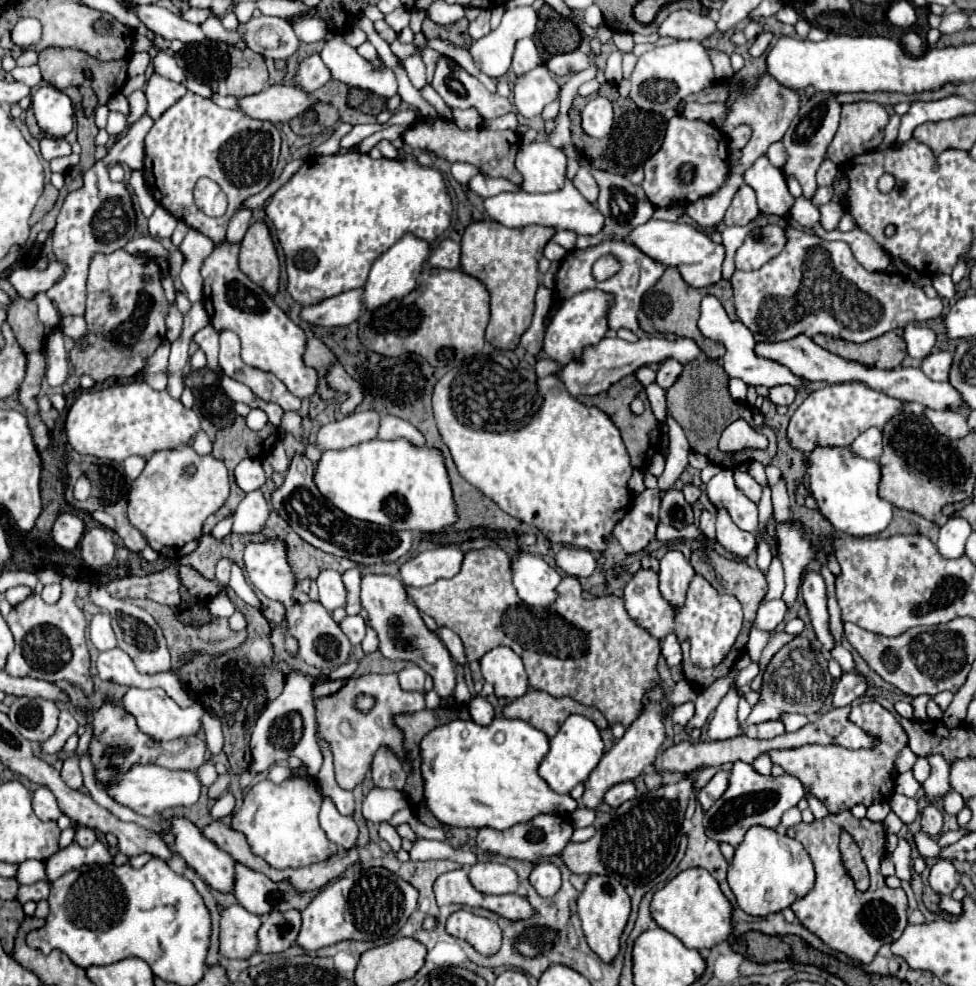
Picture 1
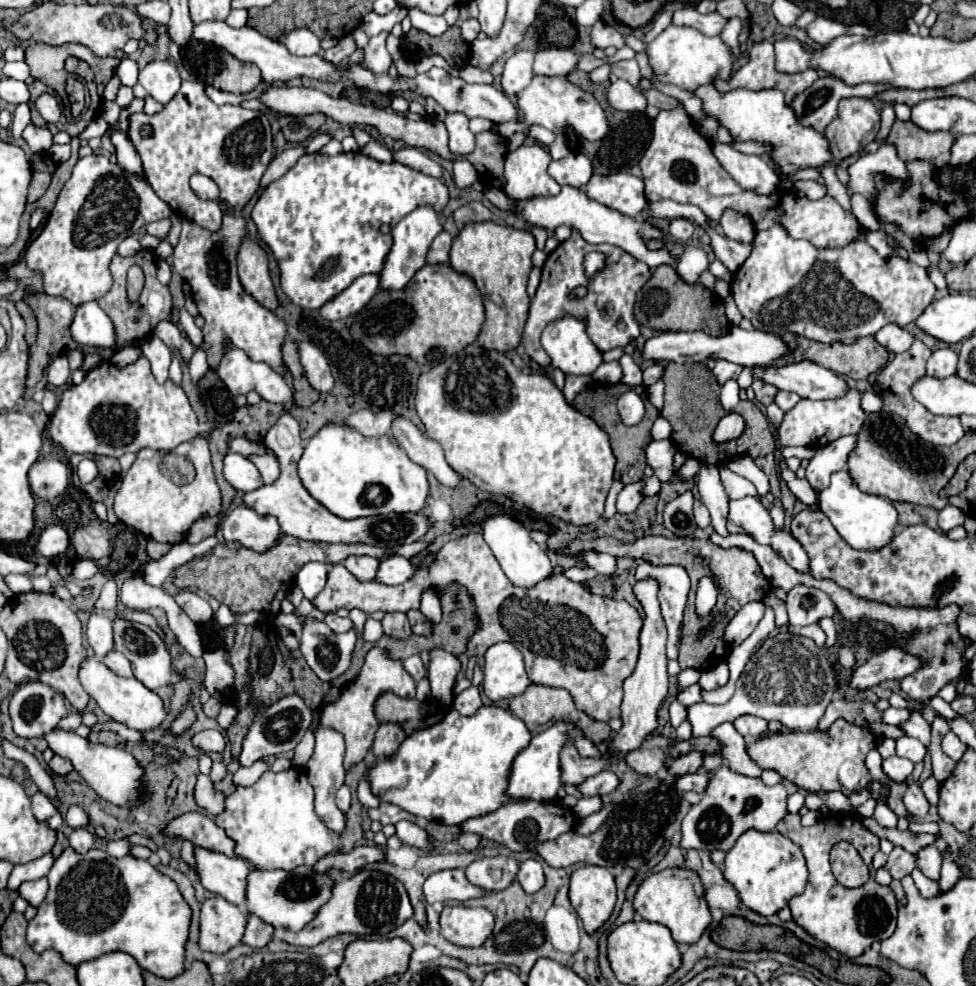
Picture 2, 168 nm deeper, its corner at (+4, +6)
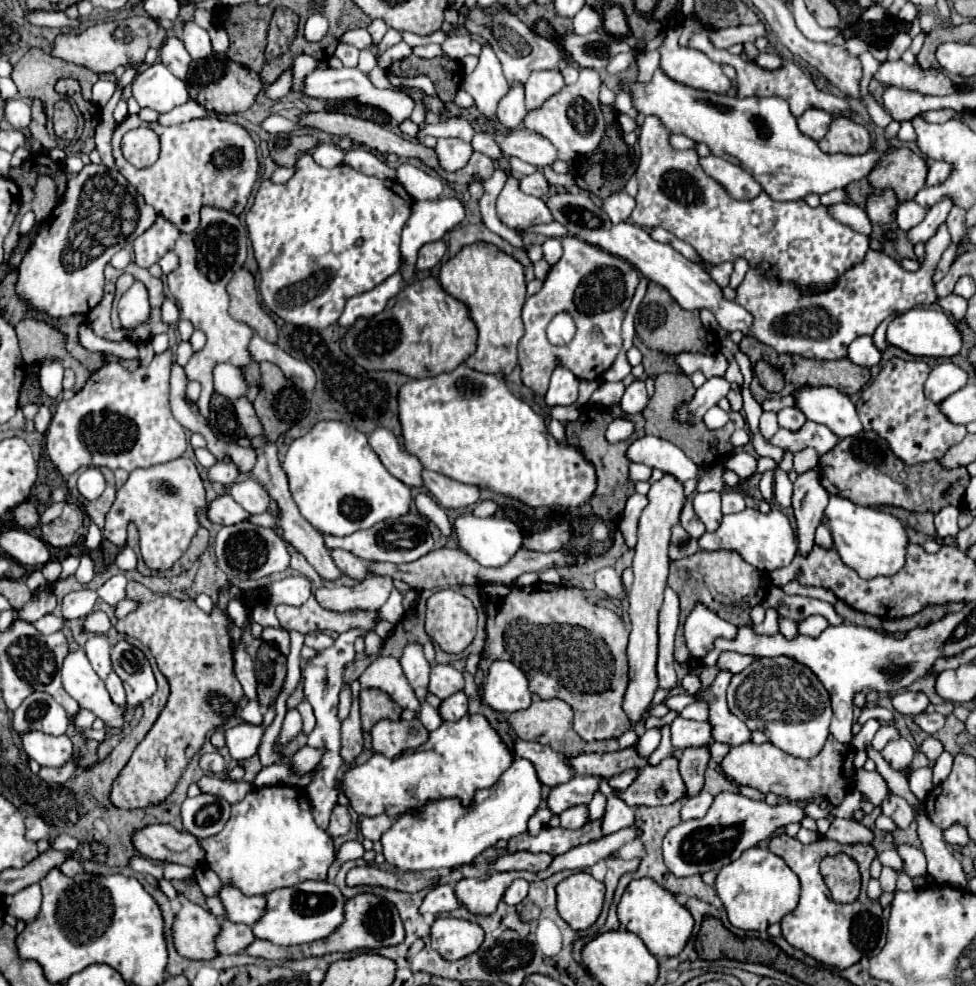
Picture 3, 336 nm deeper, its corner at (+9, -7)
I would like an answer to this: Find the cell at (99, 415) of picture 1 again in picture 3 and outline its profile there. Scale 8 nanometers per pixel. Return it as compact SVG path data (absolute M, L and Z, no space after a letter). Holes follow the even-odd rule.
M170 348L162 354L156 354L150 366L140 366L136 372L128 372L120 362L110 362L90 376L84 390L76 392L70 400L60 400L56 414L46 430L46 452L64 478L84 466L106 466L110 470L124 468L126 472L132 472L136 468L150 468L170 462L184 454L188 446L184 428L176 422L168 404L170 364Z

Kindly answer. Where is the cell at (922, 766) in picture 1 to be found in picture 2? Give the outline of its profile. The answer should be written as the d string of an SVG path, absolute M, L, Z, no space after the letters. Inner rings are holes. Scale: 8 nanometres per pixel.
M889 757L883 761L883 771L893 779L893 781L905 781L913 773L913 761L907 761L905 757Z

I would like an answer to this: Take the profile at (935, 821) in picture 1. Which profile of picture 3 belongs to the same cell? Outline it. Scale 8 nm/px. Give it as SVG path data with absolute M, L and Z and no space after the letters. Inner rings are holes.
M888 794L888 796L882 800L880 810L882 810L882 814L888 816L898 828L908 828L908 826L914 822L914 810L912 810L912 806L910 806L904 798L900 798L900 796L896 796L896 794Z

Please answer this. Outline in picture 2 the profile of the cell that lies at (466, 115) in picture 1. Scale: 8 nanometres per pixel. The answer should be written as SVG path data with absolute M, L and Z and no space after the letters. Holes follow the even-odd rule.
M447 113L445 127L449 131L449 149L465 157L475 147L475 135L469 131L469 117L463 117L463 113Z

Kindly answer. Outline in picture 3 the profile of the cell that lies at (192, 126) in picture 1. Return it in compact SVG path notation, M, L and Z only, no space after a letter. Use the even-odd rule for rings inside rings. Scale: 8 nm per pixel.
M128 116L122 124L116 126L112 138L116 170L138 188L146 204L150 204L160 216L170 220L180 232L194 232L200 224L198 214L202 206L222 208L236 216L244 212L258 178L258 154L256 144L242 126L218 120L214 116L176 126L160 126L158 122L146 124L160 136L162 146L158 162L148 170L134 168L120 152L122 136L138 126L144 126L138 116Z

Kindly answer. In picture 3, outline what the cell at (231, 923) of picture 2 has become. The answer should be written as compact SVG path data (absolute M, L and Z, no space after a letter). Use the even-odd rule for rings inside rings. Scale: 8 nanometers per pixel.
M181 893L177 897L182 908L172 924L176 952L190 960L212 960L218 954L214 938L220 930L220 920L208 910L192 904Z

